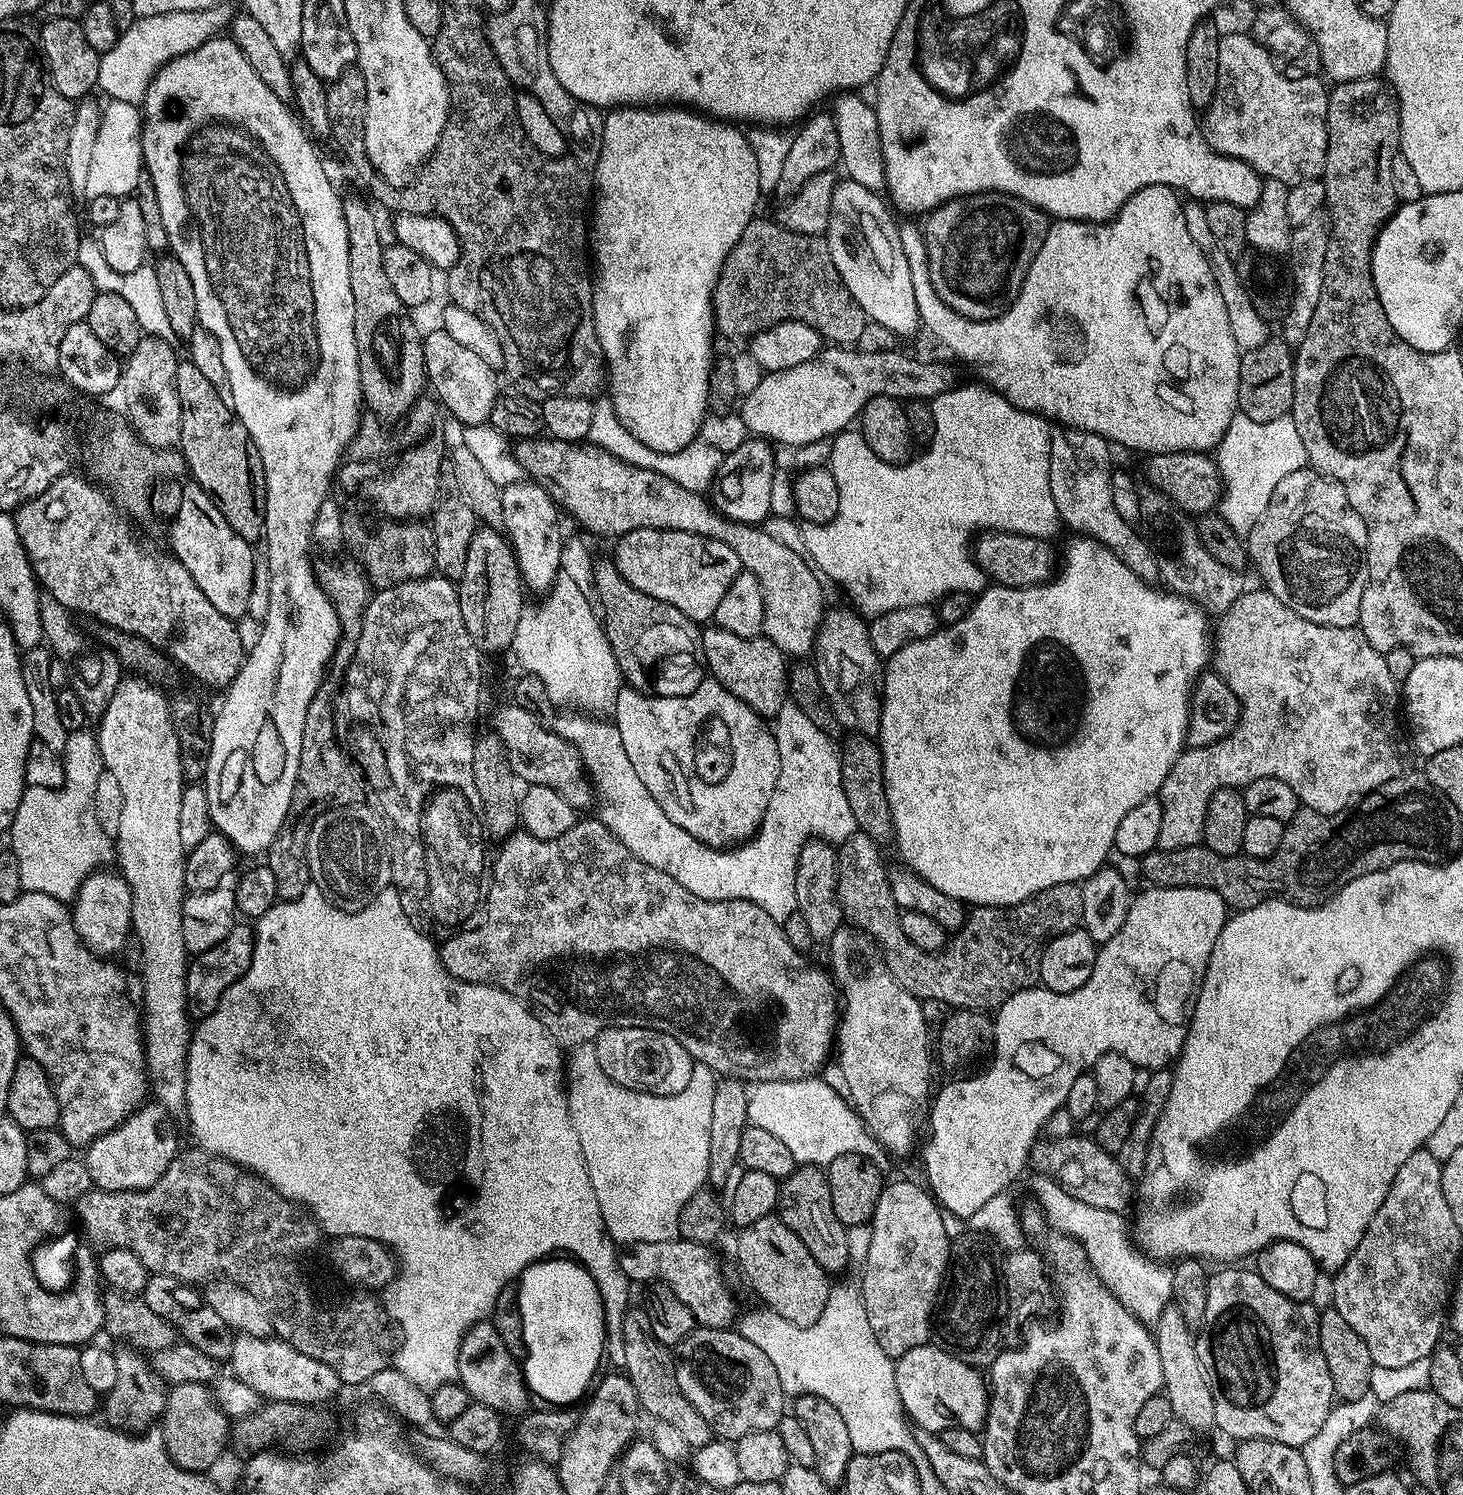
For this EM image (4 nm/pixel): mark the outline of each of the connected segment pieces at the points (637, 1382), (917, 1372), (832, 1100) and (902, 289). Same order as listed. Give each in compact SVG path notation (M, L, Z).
M629 1307L626 1318L622 1322L622 1338L624 1347L624 1368L628 1381L636 1391L636 1403L641 1409L644 1408L656 1420L661 1420L668 1428L673 1428L692 1450L706 1446L714 1433L712 1427L698 1414L698 1410L692 1408L692 1403L682 1394L682 1390L676 1381L676 1362L669 1345L658 1342L654 1338L654 1330L650 1327L650 1318L643 1307Z
M929 1342L895 1361L898 1394L907 1418L917 1429L939 1434L948 1428L980 1432L988 1418L989 1389L979 1371Z
M822 1078L757 1083L748 1094L748 1123L774 1134L800 1166L827 1166L842 1154L865 1156L881 1170L890 1161L889 1153L864 1125L856 1109Z
M849 178L841 179L830 198L826 239L830 258L834 258L834 266L838 274L842 274L842 282L846 282L846 290L850 290L865 317L901 338L910 335L920 324L920 312L916 309L917 281L912 280L912 264L888 213L889 205L886 200L884 205L883 199L880 192L872 192Z

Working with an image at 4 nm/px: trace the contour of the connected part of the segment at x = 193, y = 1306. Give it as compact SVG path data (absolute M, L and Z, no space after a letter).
M149 1275L148 1284L145 1286L142 1298L158 1318L170 1322L170 1326L176 1329L179 1339L185 1344L196 1347L208 1359L217 1362L233 1359L234 1356L234 1333L232 1329L210 1310L207 1299L200 1296L195 1287L184 1283L183 1280L176 1280L172 1276Z

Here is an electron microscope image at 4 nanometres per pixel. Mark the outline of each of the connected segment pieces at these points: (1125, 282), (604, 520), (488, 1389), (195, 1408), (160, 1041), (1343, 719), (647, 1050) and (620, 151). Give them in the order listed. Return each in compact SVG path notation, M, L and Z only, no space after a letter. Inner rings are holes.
M1159 184L1158 186L1146 186L1142 190L1138 190L1138 194L1134 194L1124 203L1122 210L1113 219L1107 222L1089 222L1086 220L1061 220L1049 223L1048 233L1044 239L1042 250L1038 250L1038 254L1034 258L1034 262L1030 262L1030 270L1024 279L1022 290L1018 294L1018 298L1009 306L1000 316L994 320L971 320L969 316L958 314L952 308L944 308L944 334L942 340L945 344L954 348L955 359L964 364L973 364L981 381L987 387L994 389L996 392L1002 393L1008 401L1014 406L1018 406L1024 412L1035 412L1037 416L1043 416L1049 422L1055 422L1057 425L1066 428L1077 428L1080 432L1093 432L1098 434L1104 440L1111 442L1113 445L1121 444L1124 448L1133 448L1136 452L1144 452L1143 454L1155 454L1157 452L1202 452L1211 453L1219 444L1220 439L1226 434L1226 430L1230 426L1230 422L1238 415L1238 382L1240 381L1240 357L1242 355L1238 342L1234 342L1234 333L1230 330L1230 317L1226 314L1226 305L1222 302L1222 294L1218 294L1218 282L1214 278L1214 270L1212 263L1208 260L1208 255L1198 246L1198 242L1194 242L1194 238L1190 238L1190 230L1186 230L1186 218L1184 217L1184 204L1179 200L1177 189Z
M521 439L515 445L514 455L527 479L543 486L557 506L565 513L568 511L582 527L600 536L619 538L639 528L665 528L726 542L726 546L738 554L741 569L754 574L760 583L764 599L764 639L774 642L788 658L804 658L815 649L816 629L826 611L821 577L799 551L796 553L778 537L763 532L763 527L743 524L731 515L723 516L704 501L701 493L686 490L686 486L678 486L678 482L654 470L619 460L591 442Z
M481 1322L464 1335L458 1350L458 1383L478 1404L490 1406L505 1417L519 1417L529 1411L530 1393L524 1380L521 1361L514 1357L513 1349L508 1347L495 1324Z
M203 1384L178 1385L167 1393L162 1415L162 1431L165 1450L170 1454L172 1461L187 1472L207 1473L208 1468L217 1461L230 1444L230 1420L213 1400L213 1393Z
M128 678L121 679L120 685L118 686L118 690L114 692L114 698L110 700L110 706L107 711L104 712L104 715L101 717L99 726L100 732L98 731L98 739L100 741L100 756L104 759L104 767L110 774L114 774L114 778L118 778L118 786L122 786L122 802L124 805L122 806L122 822L118 822L118 834L114 837L114 856L118 861L120 859L120 868L118 867L119 875L124 877L124 881L130 886L130 890L132 891L132 932L136 935L139 940L142 942L142 962L144 963L144 971L142 973L142 979L144 979L144 1008L142 1004L142 1039L144 1042L144 1063L146 1065L146 1071L148 1073L148 1083L150 1085L151 1095L154 1097L155 1103L160 1104L162 1107L166 1109L166 1111L179 1114L183 1113L186 1108L186 1066L188 1065L188 1047L190 1046L190 1042L192 1041L192 1029L193 1025L191 1023L188 1024L188 1020L190 1021L190 1013L188 1011L188 966L190 963L190 953L188 951L188 947L186 946L186 942L182 938L182 910L184 909L184 898L186 895L186 887L184 885L184 864L186 857L186 849L182 846L182 833L178 831L178 814L182 807L182 794L184 793L184 789L186 787L186 781L184 779L184 771L182 770L182 762L180 761L180 751L178 750L178 738L174 734L174 726L172 725L172 719L170 718L170 710L168 709L168 701L169 697L167 695L163 696L162 693L159 692L158 689L155 688L155 683L149 682L144 678L135 678L136 680L128 680Z
M1259 590L1260 592L1245 591L1243 595L1237 598L1234 603L1229 606L1228 611L1225 612L1220 621L1220 629L1217 630L1216 636L1214 632L1214 656L1216 652L1216 664L1214 664L1214 671L1226 682L1226 686L1230 686L1230 690L1234 690L1234 694L1240 699L1240 720L1236 722L1236 727L1232 729L1228 735L1222 737L1218 742L1214 742L1210 746L1202 746L1201 748L1188 748L1180 753L1179 758L1174 762L1174 766L1170 770L1170 774L1166 774L1166 782L1162 782L1158 793L1158 799L1162 806L1162 830L1158 830L1158 845L1160 848L1166 850L1182 850L1183 848L1195 848L1203 841L1204 838L1204 819L1206 818L1206 810L1208 809L1208 800L1220 788L1234 788L1237 790L1243 789L1245 784L1254 782L1258 778L1278 778L1278 782L1286 782L1286 786L1290 786L1290 790L1294 790L1294 794L1300 800L1301 805L1306 808L1313 808L1315 812L1321 812L1327 816L1333 816L1335 812L1343 812L1344 809L1353 807L1360 803L1364 797L1372 792L1379 792L1382 785L1390 782L1396 776L1405 775L1406 768L1404 768L1404 759L1410 753L1410 744L1404 736L1400 733L1400 720L1402 724L1402 716L1396 713L1396 707L1399 709L1402 704L1402 692L1398 687L1398 682L1394 678L1390 678L1390 669L1386 666L1386 658L1384 653L1374 650L1374 646L1370 646L1370 642L1366 642L1366 638L1360 633L1359 627L1355 628L1335 628L1334 626L1322 626L1310 622L1306 618L1302 618L1298 614L1294 614L1294 610L1290 610L1290 606L1286 606L1282 602L1278 602L1278 598L1274 598L1274 594L1270 594L1267 590Z
M650 1027L646 1028L607 1028L601 1032L595 1041L598 1062L602 1062L602 1070L613 1078L618 1077L621 1084L635 1086L644 1090L652 1080L651 1068L660 1068L660 1076L668 1080L672 1092L686 1090L690 1082L694 1056L687 1048L683 1048L673 1036L658 1032ZM660 1048L661 1056L656 1051Z
M621 106L615 110L609 111L604 116L604 129L602 130L602 150L601 156L594 169L594 188L600 191L600 197L595 197L594 212L596 208L596 217L590 220L590 252L594 257L594 287L592 289L592 317L594 318L594 326L596 327L596 337L604 351L604 363L606 365L606 380L610 385L612 383L612 393L610 399L616 417L620 419L621 424L630 433L634 434L634 438L638 438L638 442L642 442L650 450L655 452L677 452L682 450L687 444L693 443L701 435L700 427L704 424L704 415L709 415L708 406L708 379L712 373L714 363L714 355L712 356L712 336L714 337L714 317L712 314L712 291L716 288L716 280L724 271L724 263L730 254L730 250L734 250L734 246L738 242L738 238L742 238L742 234L746 230L746 226L757 215L756 203L762 200L758 182L758 161L755 157L754 150L750 148L750 142L747 141L743 131L739 132L739 127L733 126L731 123L725 122L719 118L709 118L704 114L697 114L692 110L681 110L676 106L660 106L653 110L648 106Z

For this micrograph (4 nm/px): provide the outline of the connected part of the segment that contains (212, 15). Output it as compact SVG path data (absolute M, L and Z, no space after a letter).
M221 2L218 6L207 8L206 10L182 10L181 12L171 12L170 14L154 14L153 16L142 16L133 22L129 29L121 31L120 36L114 42L114 46L109 52L103 53L98 66L98 88L105 92L105 97L130 102L137 106L143 105L148 88L152 81L156 79L162 68L165 68L176 56L184 56L188 52L193 52L198 46L202 46L207 40L217 39L220 32L229 27L233 19L234 12L227 8L227 3Z

